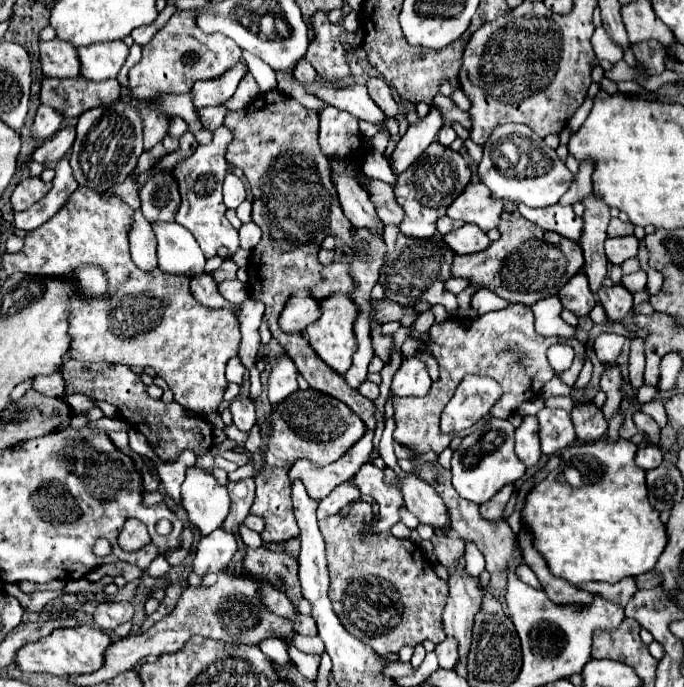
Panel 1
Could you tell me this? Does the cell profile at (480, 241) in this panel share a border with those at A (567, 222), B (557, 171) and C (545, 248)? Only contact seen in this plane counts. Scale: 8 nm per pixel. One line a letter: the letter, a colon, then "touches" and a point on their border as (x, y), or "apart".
A: apart
B: apart
C: touches (474, 252)

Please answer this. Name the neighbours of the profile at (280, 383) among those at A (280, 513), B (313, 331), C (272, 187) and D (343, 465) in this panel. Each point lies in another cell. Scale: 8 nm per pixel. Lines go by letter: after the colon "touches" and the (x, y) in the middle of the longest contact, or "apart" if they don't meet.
A: touches (286, 397)
B: apart
C: touches (293, 360)
D: apart

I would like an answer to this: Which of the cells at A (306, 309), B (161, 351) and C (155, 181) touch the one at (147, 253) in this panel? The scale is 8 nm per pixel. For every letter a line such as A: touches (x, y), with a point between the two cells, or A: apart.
A: apart
B: touches (130, 252)
C: touches (143, 215)

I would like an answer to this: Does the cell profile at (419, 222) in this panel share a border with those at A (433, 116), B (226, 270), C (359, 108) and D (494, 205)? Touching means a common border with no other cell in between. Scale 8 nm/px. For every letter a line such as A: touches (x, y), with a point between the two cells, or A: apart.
A: touches (415, 159)
B: apart
C: apart
D: touches (456, 198)

